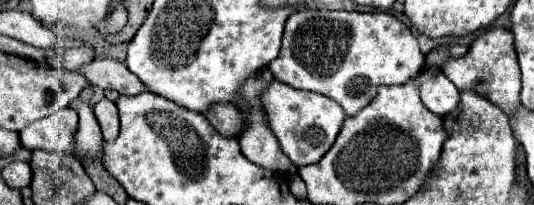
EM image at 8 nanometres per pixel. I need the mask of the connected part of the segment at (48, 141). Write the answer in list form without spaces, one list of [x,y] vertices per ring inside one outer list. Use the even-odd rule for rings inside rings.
[[[67,107],[59,109],[51,117],[43,117],[27,125],[19,133],[19,137],[23,147],[27,147],[29,151],[43,149],[43,151],[77,155],[75,133],[77,133],[77,111]]]

